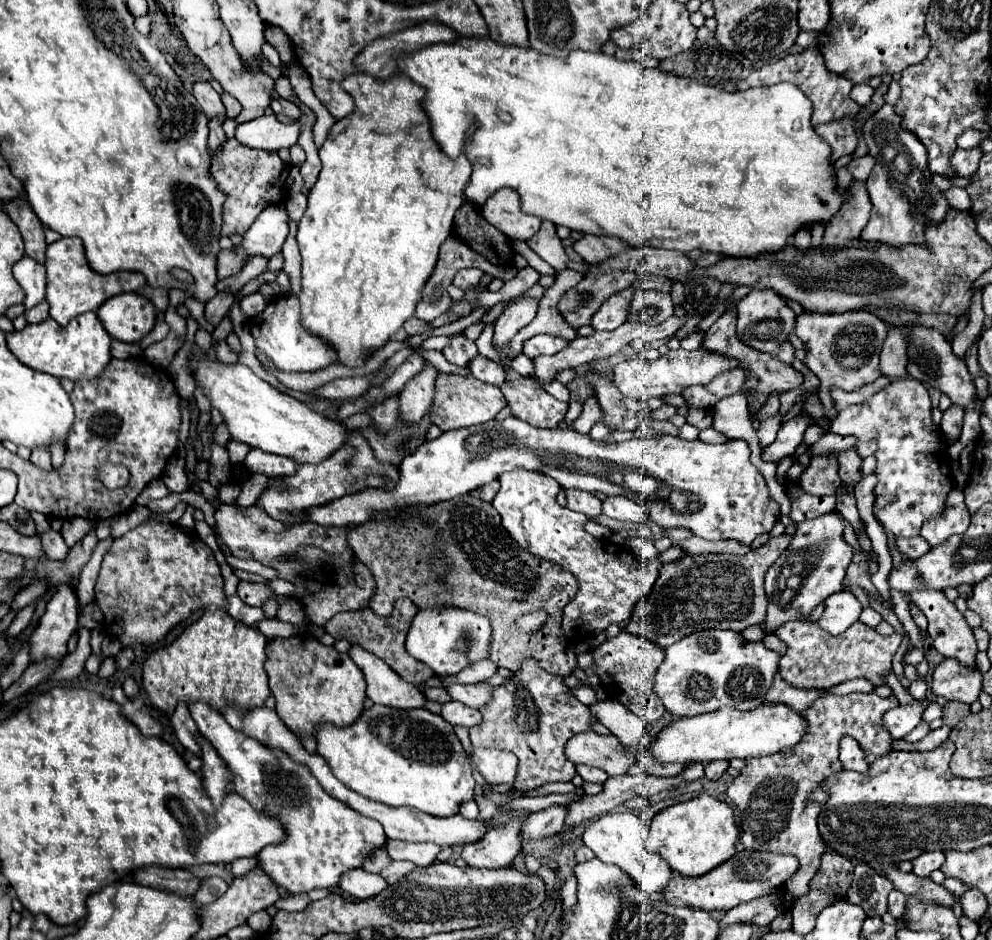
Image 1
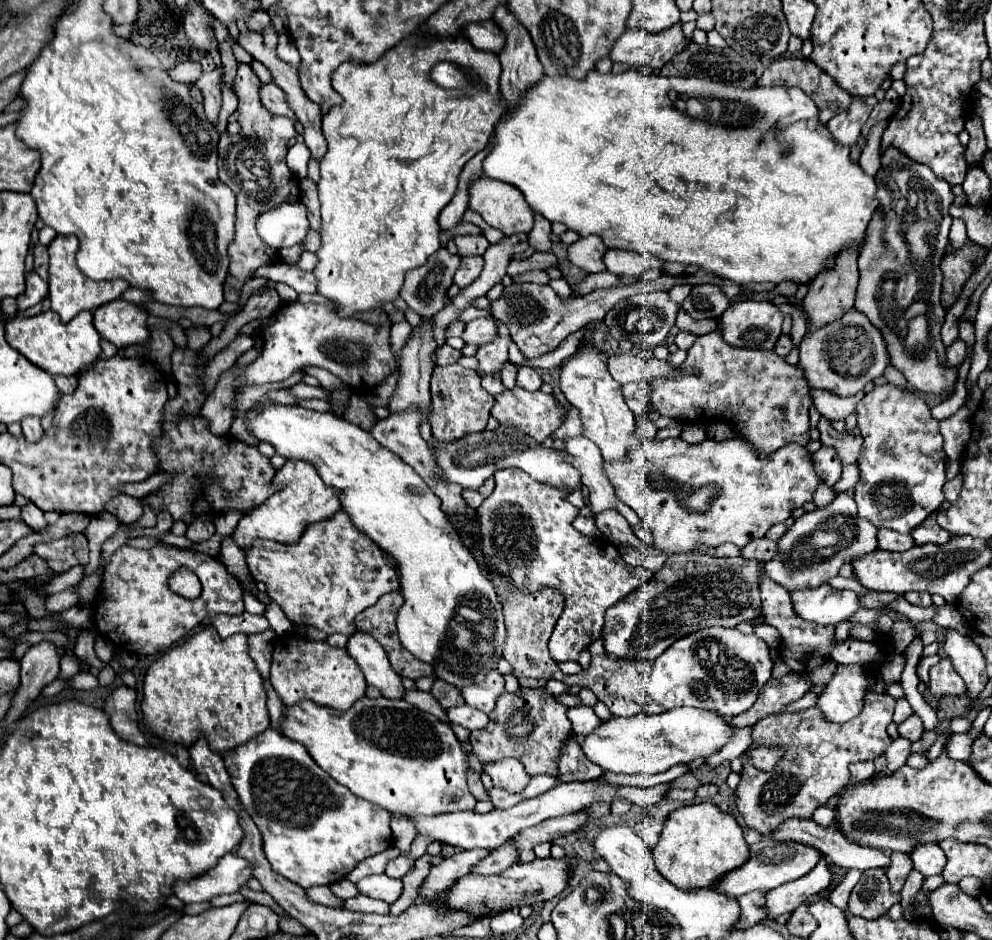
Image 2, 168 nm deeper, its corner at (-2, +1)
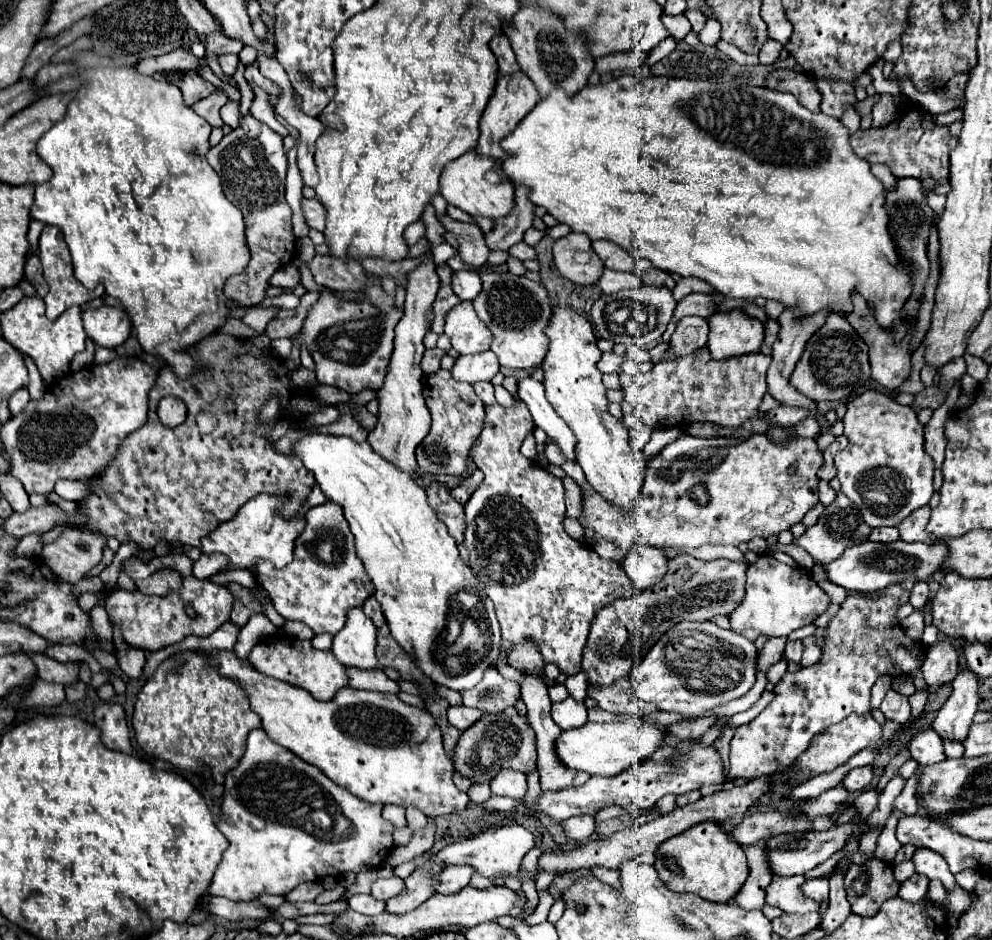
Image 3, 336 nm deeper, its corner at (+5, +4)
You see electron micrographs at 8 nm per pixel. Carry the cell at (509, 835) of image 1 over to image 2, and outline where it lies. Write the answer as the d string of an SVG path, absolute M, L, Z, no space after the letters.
M467 850L467 852L457 852L451 858L443 858L441 864L429 870L425 882L419 888L419 896L425 900L437 898L435 894L449 890L459 878L467 876L469 870L487 854L489 854L487 850Z

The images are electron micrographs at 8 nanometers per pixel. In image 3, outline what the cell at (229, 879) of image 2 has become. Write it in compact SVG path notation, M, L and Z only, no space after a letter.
M256 729L250 731L246 753L238 767L226 773L222 819L216 817L218 829L228 839L230 847L224 851L216 867L208 895L226 897L232 901L252 901L260 893L288 895L304 881L322 881L326 875L344 875L348 871L362 873L380 867L392 849L392 825L382 819L382 805L360 801L350 791L330 781L318 767L308 765L290 749L272 743L272 739Z

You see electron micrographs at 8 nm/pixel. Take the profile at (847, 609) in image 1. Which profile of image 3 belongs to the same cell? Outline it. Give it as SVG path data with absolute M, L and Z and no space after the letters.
M760 555L756 563L750 563L746 577L746 597L736 611L730 613L730 623L736 633L750 641L758 635L790 635L794 629L814 623L830 605L830 597L818 587L818 583L814 583L804 571L776 561L772 555Z

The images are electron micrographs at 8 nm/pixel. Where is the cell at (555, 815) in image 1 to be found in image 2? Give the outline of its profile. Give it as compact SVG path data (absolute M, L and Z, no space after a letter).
M507 842L507 846L499 846L493 854L489 854L481 862L477 862L477 866L473 866L471 874L499 874L499 872L507 870L509 866L513 866L515 862L517 862L517 852L513 850L513 844Z

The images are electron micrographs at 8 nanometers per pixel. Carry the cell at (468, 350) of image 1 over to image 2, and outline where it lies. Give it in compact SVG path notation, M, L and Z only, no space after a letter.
M443 344L437 348L437 366L447 366L447 364L453 364L461 358L461 352L459 350L453 350L451 346Z

